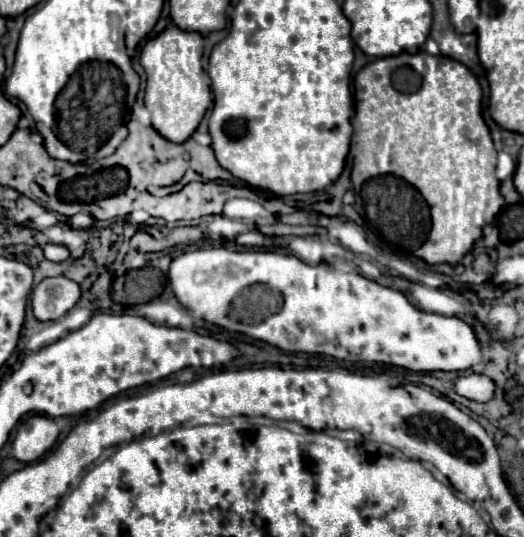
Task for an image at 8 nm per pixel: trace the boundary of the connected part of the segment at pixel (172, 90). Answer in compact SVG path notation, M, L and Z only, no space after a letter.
M177 25L167 27L141 49L141 67L147 75L145 107L151 113L153 129L173 143L187 141L213 103L211 81L203 69L203 35L181 31Z

